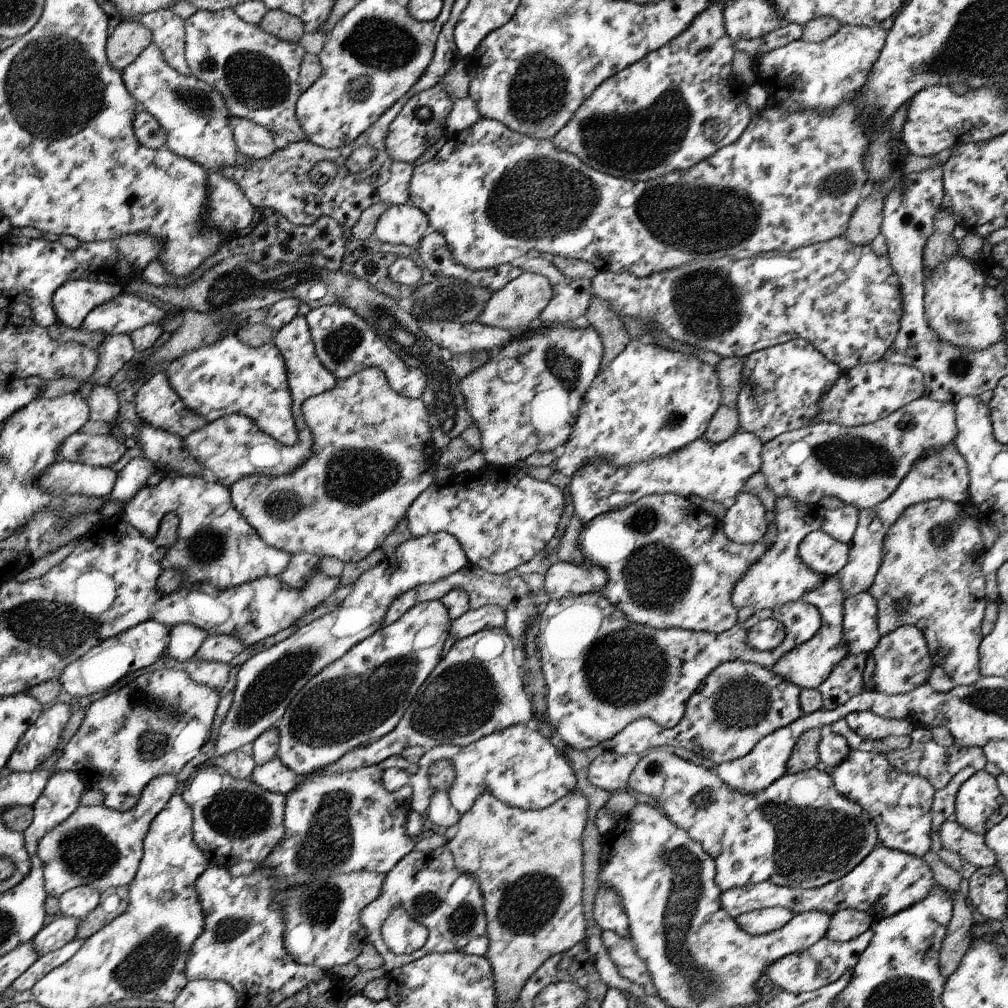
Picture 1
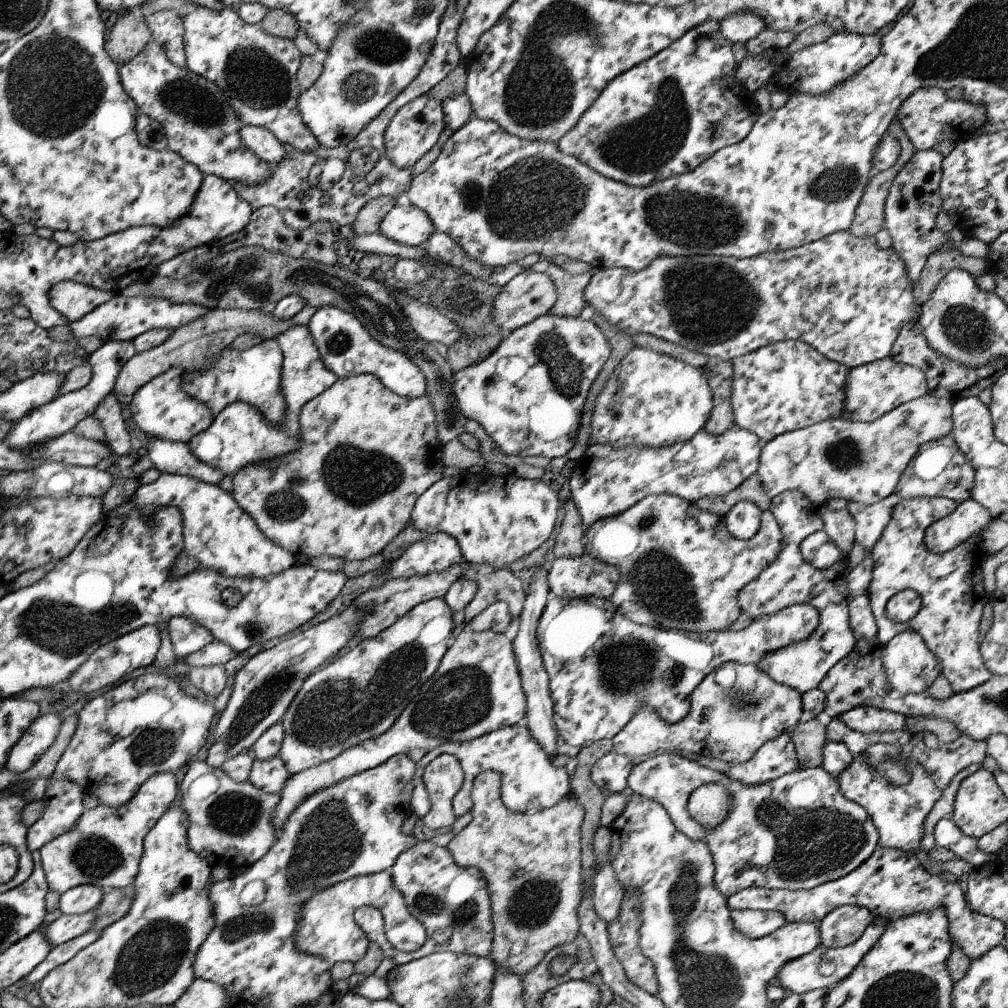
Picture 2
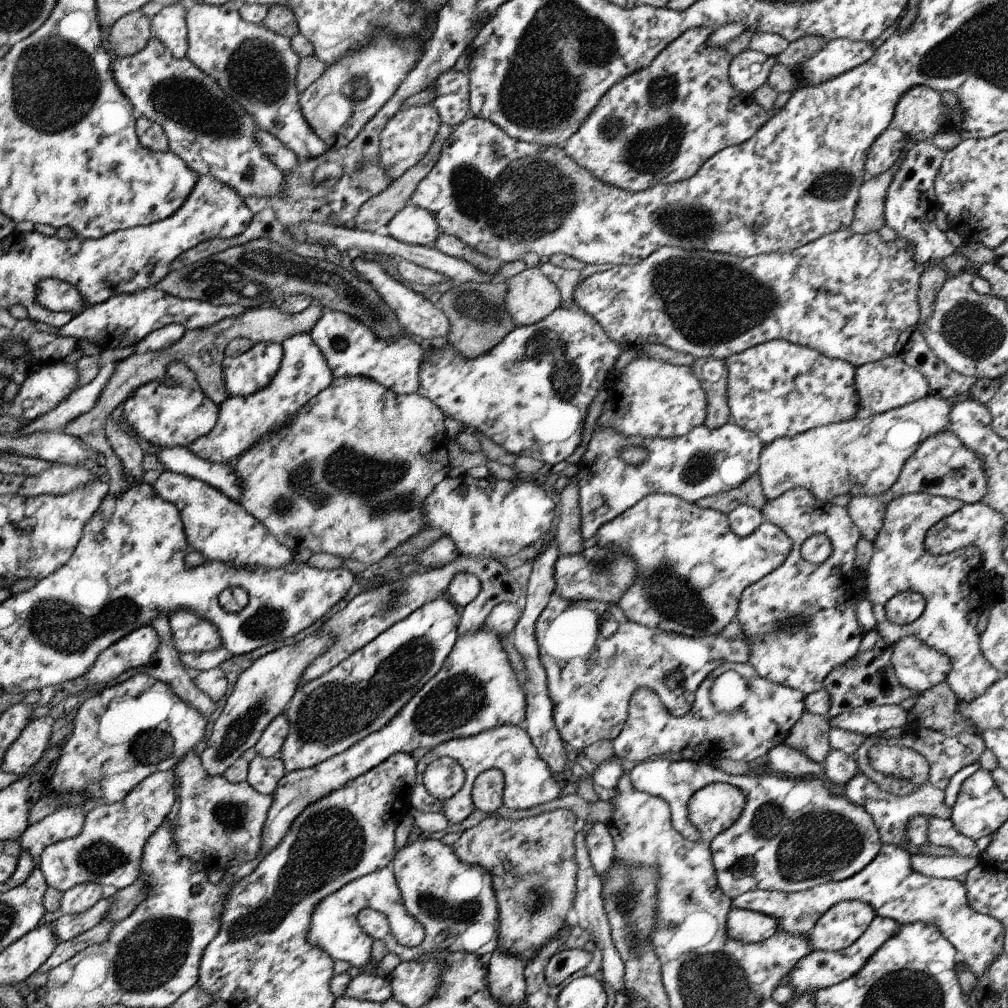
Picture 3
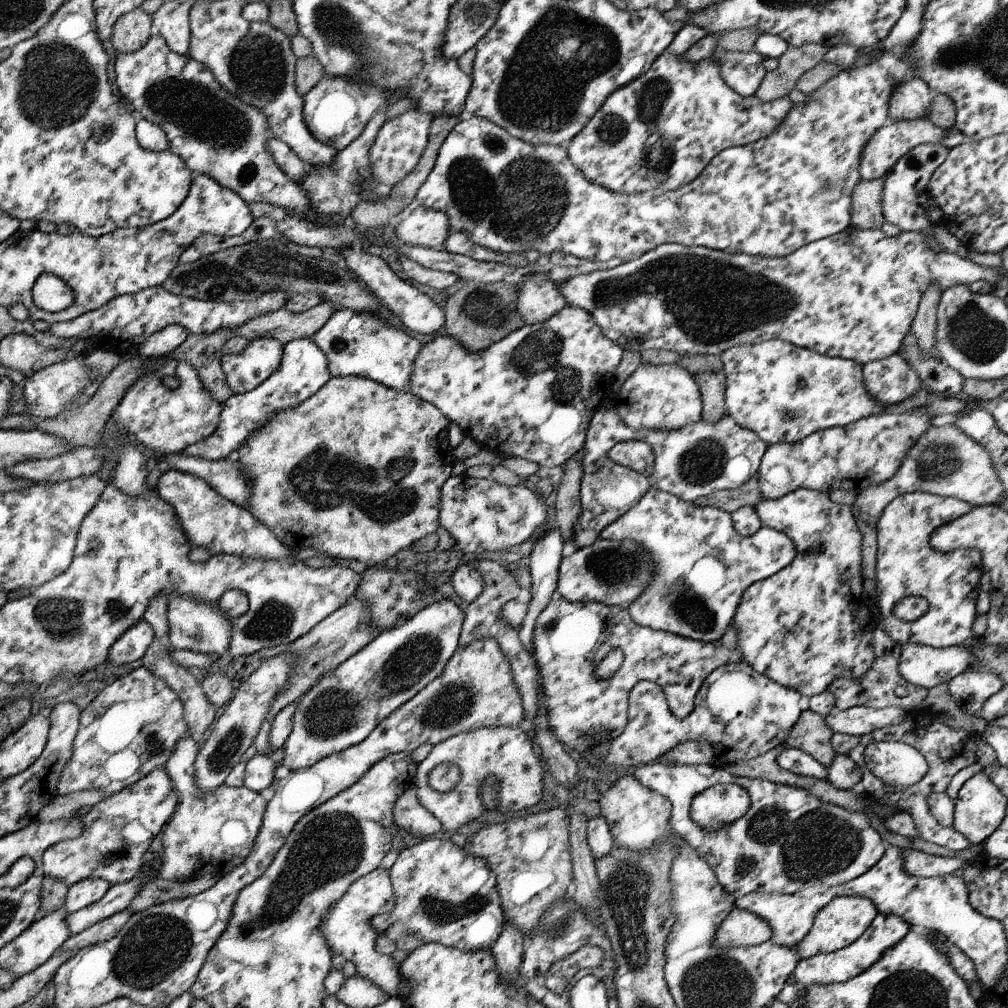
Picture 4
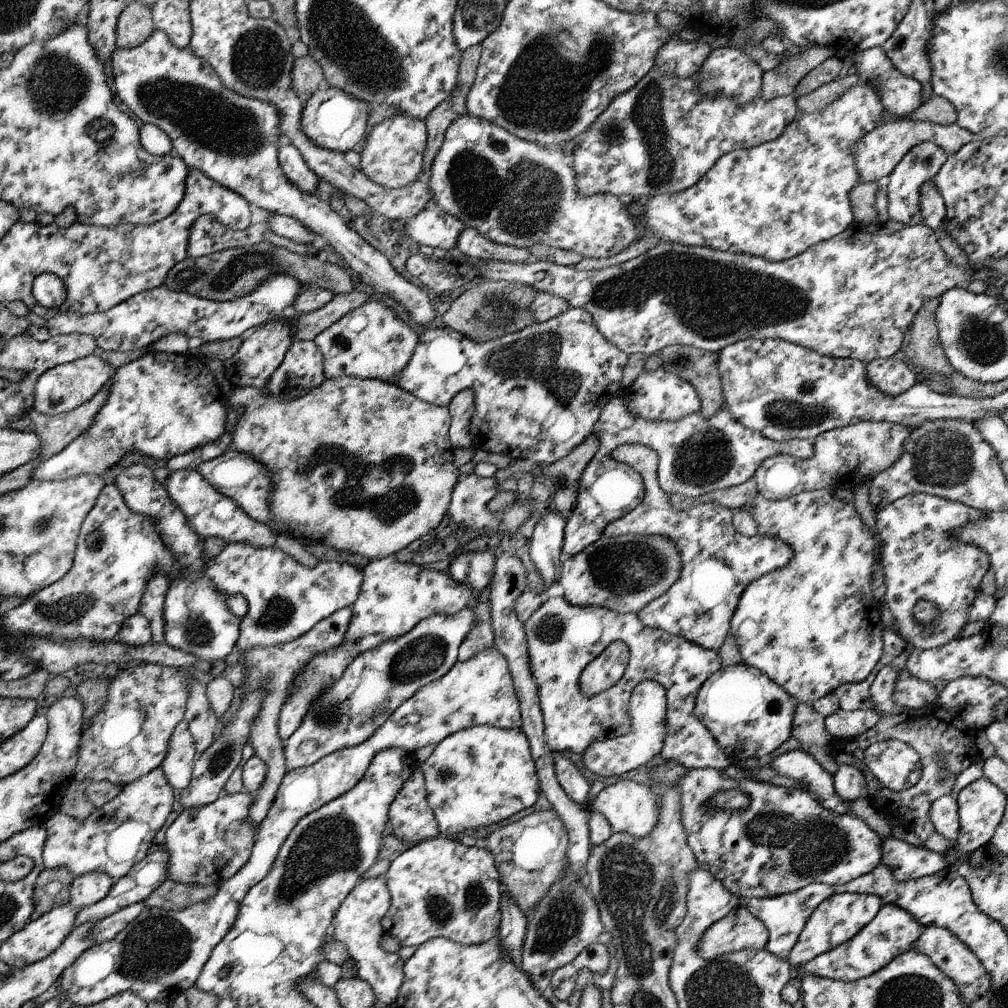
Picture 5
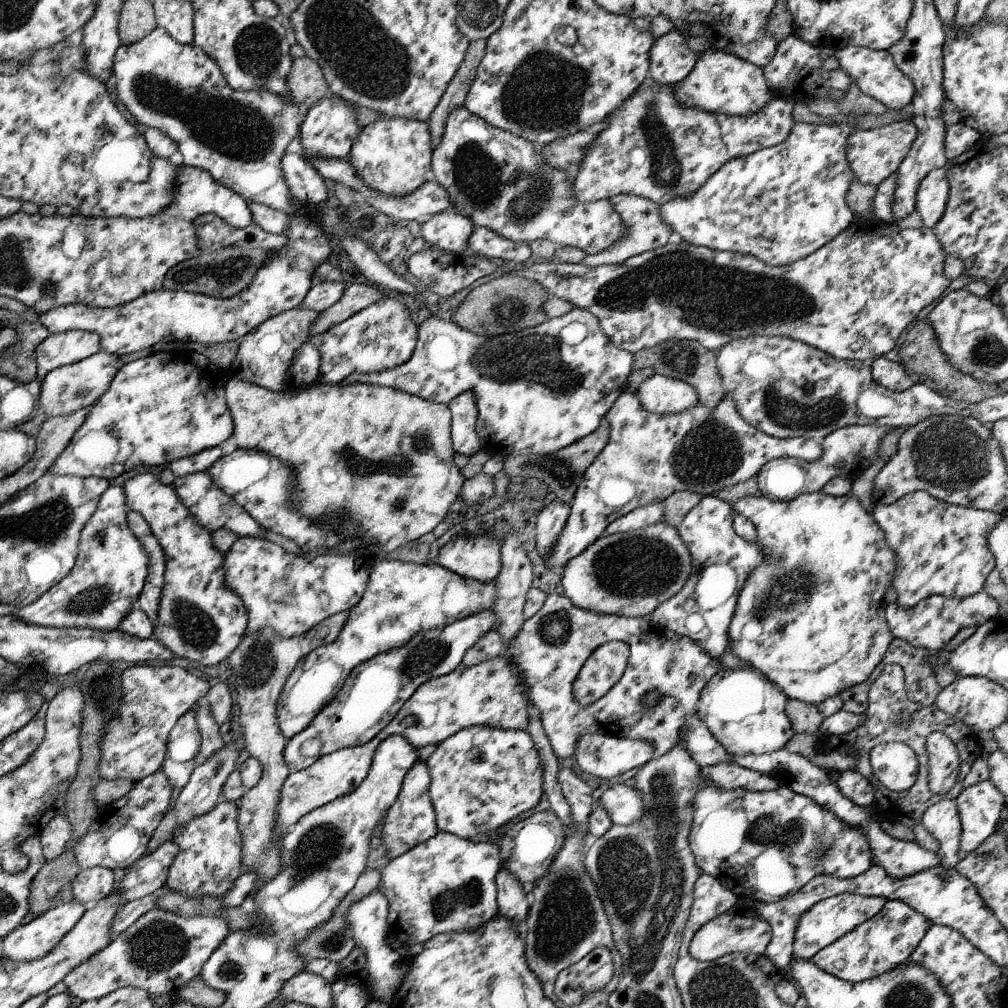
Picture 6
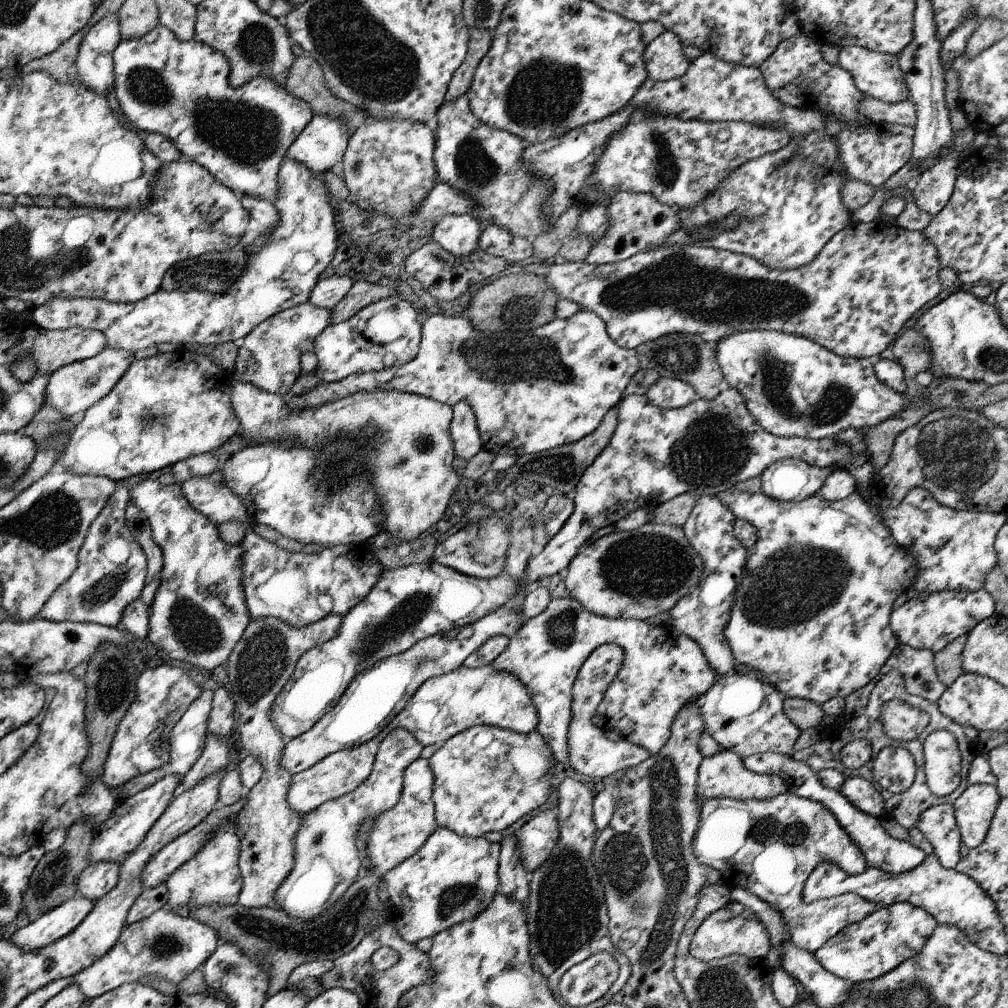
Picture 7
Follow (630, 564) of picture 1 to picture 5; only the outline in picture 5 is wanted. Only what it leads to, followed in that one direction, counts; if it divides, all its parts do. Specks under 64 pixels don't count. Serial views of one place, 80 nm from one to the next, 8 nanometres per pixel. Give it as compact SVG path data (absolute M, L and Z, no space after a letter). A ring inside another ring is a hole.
M620 444L612 450L612 458L632 466L644 481L644 498L638 507L628 512L626 516L616 519L603 532L607 537L617 537L623 534L662 535L677 544L683 564L679 579L658 599L653 600L637 615L644 626L651 629L663 629L672 635L683 636L686 640L703 645L705 649L718 651L730 635L731 618L737 607L740 595L747 584L760 576L772 573L782 568L791 559L791 548L780 539L768 535L747 537L740 534L733 525L736 511L720 503L698 503L688 510L676 510L669 501L669 495L660 488L657 479L658 454L644 444Z

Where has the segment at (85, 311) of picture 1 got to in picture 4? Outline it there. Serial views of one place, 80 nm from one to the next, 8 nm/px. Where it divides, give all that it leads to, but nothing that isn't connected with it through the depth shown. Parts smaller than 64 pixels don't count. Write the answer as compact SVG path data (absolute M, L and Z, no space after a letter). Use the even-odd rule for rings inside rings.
M44 273L35 280L32 296L35 304L49 313L67 312L73 301L72 289L52 273Z

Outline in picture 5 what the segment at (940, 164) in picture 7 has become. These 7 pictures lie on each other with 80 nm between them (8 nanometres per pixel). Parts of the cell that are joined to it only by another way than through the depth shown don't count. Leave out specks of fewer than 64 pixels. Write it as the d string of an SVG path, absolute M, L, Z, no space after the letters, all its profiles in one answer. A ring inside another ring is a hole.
M934 179L928 180L928 182L924 183L922 187L920 187L919 192L919 209L921 214L921 226L911 226L907 227L902 230L898 231L892 231L886 228L886 225L882 222L874 223L874 224L864 224L861 222L858 222L854 220L852 224L848 228L844 229L844 232L840 232L840 234L837 234L836 236L833 236L832 238L829 238L828 240L825 240L824 242L818 243L817 245L811 246L807 251L804 251L803 253L800 253L799 255L793 256L792 258L789 258L785 261L780 262L772 262L769 260L766 260L762 257L757 257L754 255L750 255L748 253L731 253L730 251L719 251L710 247L692 247L691 245L683 245L680 243L672 243L672 242L660 242L655 247L652 247L648 252L645 252L644 254L641 254L641 256L637 256L635 259L627 260L626 263L622 263L621 265L615 266L615 267L606 267L600 270L591 270L591 271L584 271L581 269L577 269L573 266L566 266L566 265L557 265L553 262L553 260L549 260L549 258L544 259L543 261L533 260L529 262L524 263L503 263L502 261L495 261L495 262L480 262L477 260L472 260L471 265L473 267L476 267L479 272L477 273L477 276L483 277L484 280L488 281L499 281L499 280L505 280L510 281L512 280L515 282L521 282L522 284L532 285L536 292L547 292L553 295L556 295L557 297L563 298L566 300L566 302L569 304L570 307L580 307L585 308L595 319L595 323L599 327L599 331L603 333L605 337L609 341L611 341L612 344L615 344L619 349L623 350L625 353L635 353L635 352L642 352L642 354L653 354L659 351L662 351L663 348L666 348L667 346L672 345L682 345L682 346L689 346L689 347L696 347L702 350L705 350L709 353L719 353L723 348L726 348L728 345L734 344L738 341L743 341L746 339L758 339L763 341L764 339L782 339L809 349L812 349L813 351L819 352L822 356L829 356L829 357L836 357L839 359L858 359L861 360L863 363L869 363L871 360L874 359L881 359L881 358L890 358L892 356L898 356L900 355L900 346L902 346L902 338L904 338L904 334L908 332L908 326L911 326L913 324L913 320L915 319L915 316L917 315L917 312L927 303L930 302L933 298L938 298L938 296L942 296L947 290L950 290L951 288L960 286L960 283L962 281L967 280L967 282L970 282L970 278L973 276L974 271L971 270L972 266L968 266L968 268L960 268L956 267L951 261L947 260L946 253L943 251L943 248L940 246L939 240L937 239L936 230L938 230L939 226L942 224L942 221L945 217L945 202L943 201L942 193L939 191L939 188L937 187L937 184L935 183Z

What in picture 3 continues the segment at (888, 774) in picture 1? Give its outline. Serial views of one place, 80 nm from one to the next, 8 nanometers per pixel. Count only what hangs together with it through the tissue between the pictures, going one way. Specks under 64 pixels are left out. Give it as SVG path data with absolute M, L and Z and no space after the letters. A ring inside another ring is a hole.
M864 773L857 775L845 786L844 796L855 805L860 805L872 816L876 828L879 830L883 844L902 846L907 843L907 824L912 822L916 815L936 816L936 818L949 819L950 808L945 806L945 791L935 787L932 783L916 786L910 794L896 796L885 793Z

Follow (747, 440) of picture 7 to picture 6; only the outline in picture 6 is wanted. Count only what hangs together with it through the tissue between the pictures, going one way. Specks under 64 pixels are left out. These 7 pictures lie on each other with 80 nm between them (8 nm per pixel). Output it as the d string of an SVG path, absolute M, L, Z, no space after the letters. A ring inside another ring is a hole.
M628 391L620 395L617 402L613 405L610 411L607 412L606 418L609 422L609 439L607 445L598 453L598 456L594 459L594 462L586 469L583 474L583 479L580 481L578 488L576 489L574 498L571 503L571 513L567 518L566 524L555 542L553 549L549 550L547 557L545 558L545 566L549 569L558 566L558 568L566 567L568 562L577 557L581 552L587 550L596 539L599 539L604 532L606 532L608 525L614 522L616 519L627 515L629 512L636 510L638 507L643 507L652 503L664 502L669 496L680 491L690 491L699 495L712 495L722 492L725 488L734 486L742 481L747 481L752 477L756 477L760 472L760 469L771 460L779 459L782 457L796 457L797 459L814 462L822 458L823 446L821 441L816 439L805 439L802 437L792 437L787 439L779 439L764 431L761 431L755 426L750 426L745 422L742 415L737 411L734 399L730 396L725 396L712 410L706 409L700 402L687 411L676 414L663 414L648 412L638 398L636 392Z

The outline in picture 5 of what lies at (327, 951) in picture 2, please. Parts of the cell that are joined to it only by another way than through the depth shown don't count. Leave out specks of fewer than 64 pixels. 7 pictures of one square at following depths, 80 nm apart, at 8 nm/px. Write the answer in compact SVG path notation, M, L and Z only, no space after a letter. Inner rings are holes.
M382 875L375 879L360 880L355 884L354 890L344 899L342 906L336 911L332 919L330 933L332 937L341 943L347 944L357 964L357 974L368 984L371 984L375 992L377 1003L389 1006L399 998L400 987L403 986L404 963L398 953L384 950L382 940L384 934L383 918L391 908L391 893L386 884L386 876Z

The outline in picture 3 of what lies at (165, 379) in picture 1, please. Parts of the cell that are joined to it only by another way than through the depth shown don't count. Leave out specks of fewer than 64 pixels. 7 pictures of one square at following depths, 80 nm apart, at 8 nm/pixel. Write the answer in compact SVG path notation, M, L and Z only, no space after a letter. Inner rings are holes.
M180 361L171 362L165 374L168 374L172 380L177 382L176 386L168 386L164 382L158 382L159 380L143 384L130 395L128 400L125 400L123 414L130 426L136 430L136 434L151 445L158 448L187 447L189 444L194 443L196 439L207 435L215 427L219 418L219 405L203 392L198 377L192 369L187 367L187 364Z

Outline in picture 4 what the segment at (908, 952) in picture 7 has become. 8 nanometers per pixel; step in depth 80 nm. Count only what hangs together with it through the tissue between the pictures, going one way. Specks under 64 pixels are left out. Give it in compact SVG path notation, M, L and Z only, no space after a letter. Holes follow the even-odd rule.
M879 912L868 925L868 928L865 928L864 932L855 941L852 941L843 949L798 961L793 972L794 976L798 983L805 986L808 983L830 984L855 979L873 964L878 963L889 949L895 947L910 932L912 932L912 926L904 917Z

